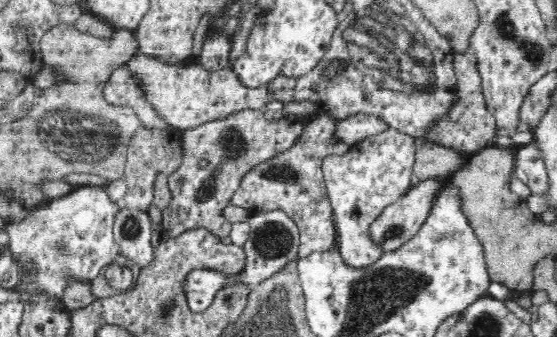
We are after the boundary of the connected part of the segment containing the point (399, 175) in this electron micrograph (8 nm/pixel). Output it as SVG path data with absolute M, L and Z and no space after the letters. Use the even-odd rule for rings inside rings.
M395 128L364 137L343 156L331 156L323 163L322 176L332 205L336 247L340 259L351 268L367 268L384 253L368 239L371 223L379 213L403 197L412 185L416 157L415 138Z

